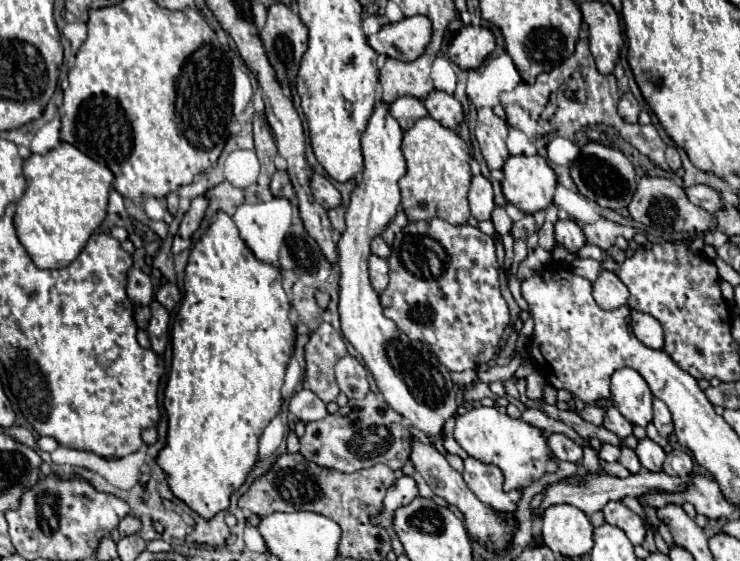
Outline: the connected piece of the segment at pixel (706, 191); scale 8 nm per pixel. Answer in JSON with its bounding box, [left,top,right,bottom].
[684,184,722,212]

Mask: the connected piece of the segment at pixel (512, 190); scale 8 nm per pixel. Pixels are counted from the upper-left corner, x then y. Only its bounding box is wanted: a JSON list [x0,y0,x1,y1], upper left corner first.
[502,156,556,214]

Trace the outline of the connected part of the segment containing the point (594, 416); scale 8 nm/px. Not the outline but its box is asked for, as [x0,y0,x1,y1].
[574,400,612,426]

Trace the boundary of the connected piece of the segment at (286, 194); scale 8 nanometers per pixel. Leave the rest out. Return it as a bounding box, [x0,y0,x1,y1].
[270,170,294,200]

